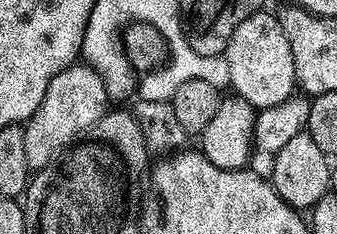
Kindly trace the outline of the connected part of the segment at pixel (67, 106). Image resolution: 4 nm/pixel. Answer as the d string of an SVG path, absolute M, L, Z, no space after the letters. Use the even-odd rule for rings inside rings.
M87 63L71 64L69 68L58 73L50 82L36 113L23 125L29 169L39 170L47 167L69 145L88 134L109 111L108 107L110 101L106 88L96 77L95 70L89 68Z

